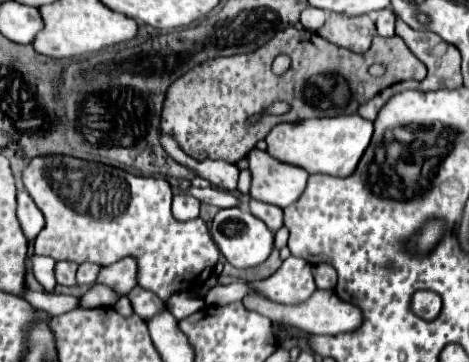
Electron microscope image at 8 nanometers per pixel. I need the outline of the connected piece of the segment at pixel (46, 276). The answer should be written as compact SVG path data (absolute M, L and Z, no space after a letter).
M38 255L32 257L34 275L36 275L36 279L44 285L44 289L46 289L48 293L52 293L52 291L54 291L54 285L56 285L54 267L56 267L56 261L50 259L50 257L38 257Z

